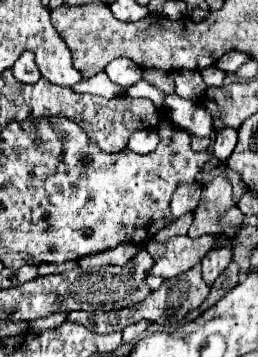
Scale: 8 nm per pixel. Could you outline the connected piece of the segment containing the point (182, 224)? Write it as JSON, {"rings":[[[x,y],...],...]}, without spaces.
{"rings":[[[182,215],[182,217],[178,217],[176,225],[172,225],[172,227],[168,227],[168,229],[160,231],[154,239],[156,239],[156,241],[168,241],[170,237],[186,235],[186,233],[188,233],[188,229],[190,229],[190,225],[192,225],[192,215]]]}

